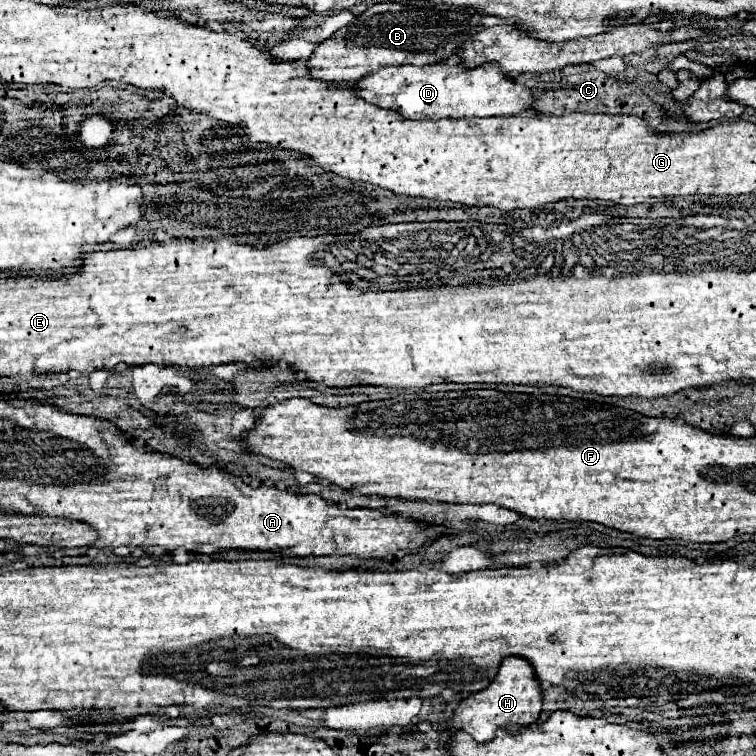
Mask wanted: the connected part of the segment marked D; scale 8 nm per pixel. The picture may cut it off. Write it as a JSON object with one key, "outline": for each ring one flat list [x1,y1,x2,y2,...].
{"outline":[[482,64,466,70,458,66,390,66,380,72,370,72,352,84,354,94,378,108,390,108,410,120,440,120,440,118,484,118,484,116,514,116,530,110,534,98,522,84,508,80,498,64]]}

